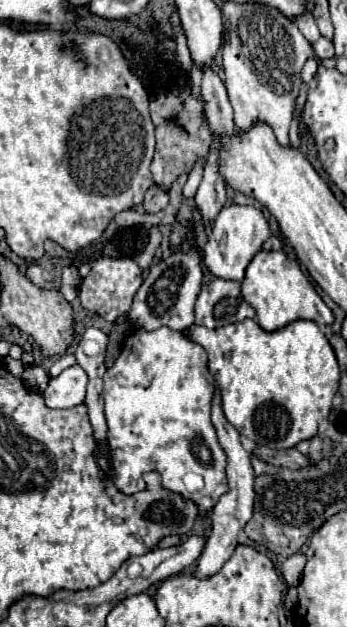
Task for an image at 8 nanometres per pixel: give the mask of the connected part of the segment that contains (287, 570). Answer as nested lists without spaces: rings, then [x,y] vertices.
[[[295,553],[295,555],[291,555],[289,559],[283,561],[281,573],[283,573],[283,579],[287,581],[289,587],[299,585],[299,577],[301,577],[303,567],[305,567],[305,555],[303,553]]]

